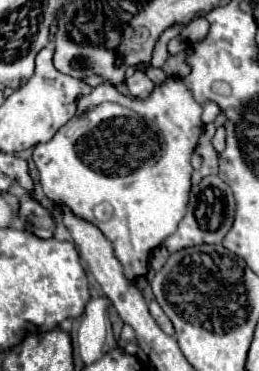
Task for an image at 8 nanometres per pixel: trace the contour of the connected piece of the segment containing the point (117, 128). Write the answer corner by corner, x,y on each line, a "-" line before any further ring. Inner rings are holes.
177,77
165,79
153,89
147,99
131,99
121,95
113,85
101,83
93,87
89,95
79,97
77,115
67,121
51,141
39,143
33,149
33,161
39,169
39,181
43,195
49,205
69,209
75,217
93,223
113,245
113,255
121,261
123,273
131,285
137,277
149,273
149,255
159,247
171,233
175,233
183,213
187,211
187,197
191,189
191,153
197,147
203,123
201,123
201,105
191,97
191,91
-
101,103
115,103
121,109
121,115
111,119
101,119
93,125
81,115

